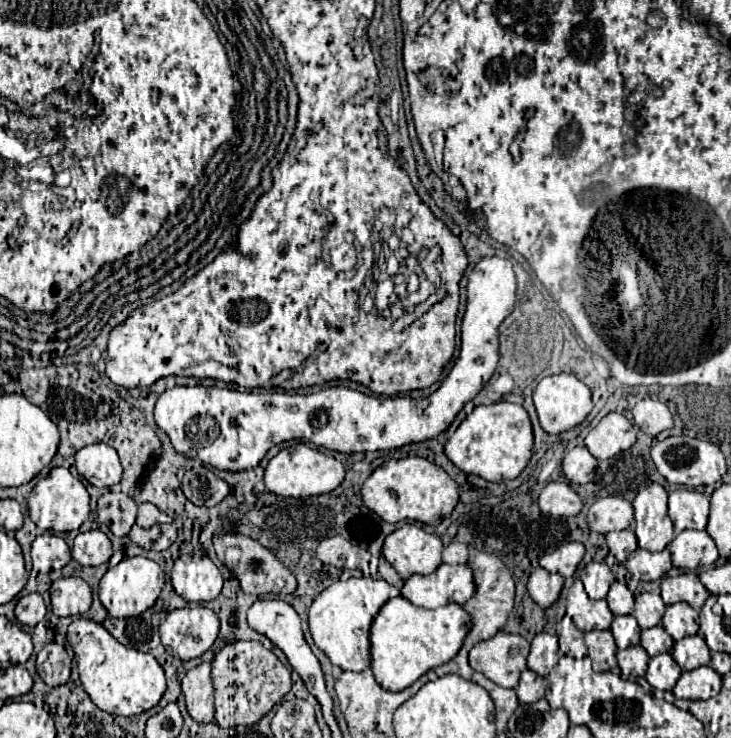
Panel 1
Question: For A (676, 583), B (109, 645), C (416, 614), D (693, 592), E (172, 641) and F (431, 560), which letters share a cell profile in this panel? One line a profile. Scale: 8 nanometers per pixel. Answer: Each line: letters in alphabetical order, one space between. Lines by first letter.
A D
B
C
E
F

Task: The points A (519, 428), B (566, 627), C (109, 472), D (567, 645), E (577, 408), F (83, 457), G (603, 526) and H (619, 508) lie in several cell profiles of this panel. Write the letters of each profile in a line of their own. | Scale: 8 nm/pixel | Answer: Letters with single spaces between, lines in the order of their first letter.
A
B D
C F
E
G H

